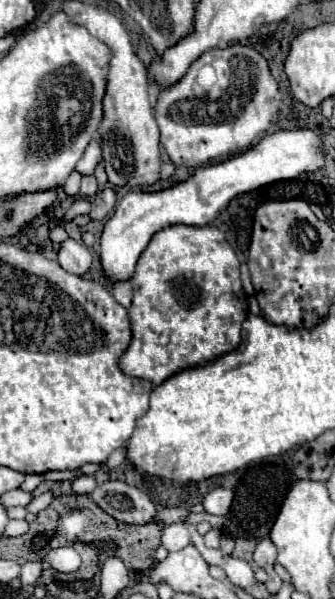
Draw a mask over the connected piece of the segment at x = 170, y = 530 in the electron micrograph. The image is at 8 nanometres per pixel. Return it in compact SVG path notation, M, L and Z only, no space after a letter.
M173 523L163 529L161 543L167 547L167 551L181 551L191 543L191 533L183 523Z

